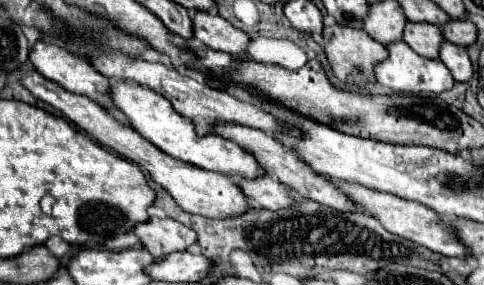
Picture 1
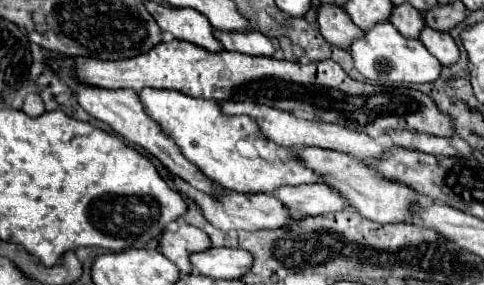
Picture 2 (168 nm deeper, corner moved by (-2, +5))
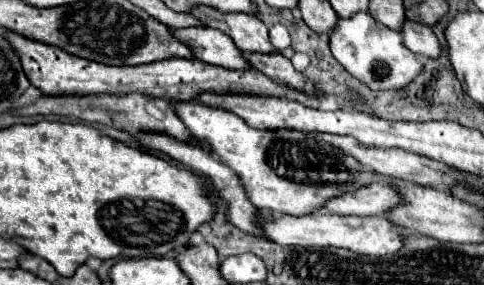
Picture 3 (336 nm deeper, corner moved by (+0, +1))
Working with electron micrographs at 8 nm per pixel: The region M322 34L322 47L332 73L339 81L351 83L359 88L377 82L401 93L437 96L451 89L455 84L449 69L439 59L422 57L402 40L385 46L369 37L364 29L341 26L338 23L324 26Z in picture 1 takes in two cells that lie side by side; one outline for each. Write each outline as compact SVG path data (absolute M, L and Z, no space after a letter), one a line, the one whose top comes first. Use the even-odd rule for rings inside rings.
M338 23L323 27L323 43L326 57L331 66L332 73L339 81L351 83L359 88L366 84L376 82L373 72L374 64L387 58L385 45L378 43L364 29L341 26Z
M402 40L388 43L387 58L374 64L374 75L377 83L391 87L393 91L401 91L407 94L439 94L444 93L454 86L455 81L449 69L439 59L427 59L422 57L406 45Z

